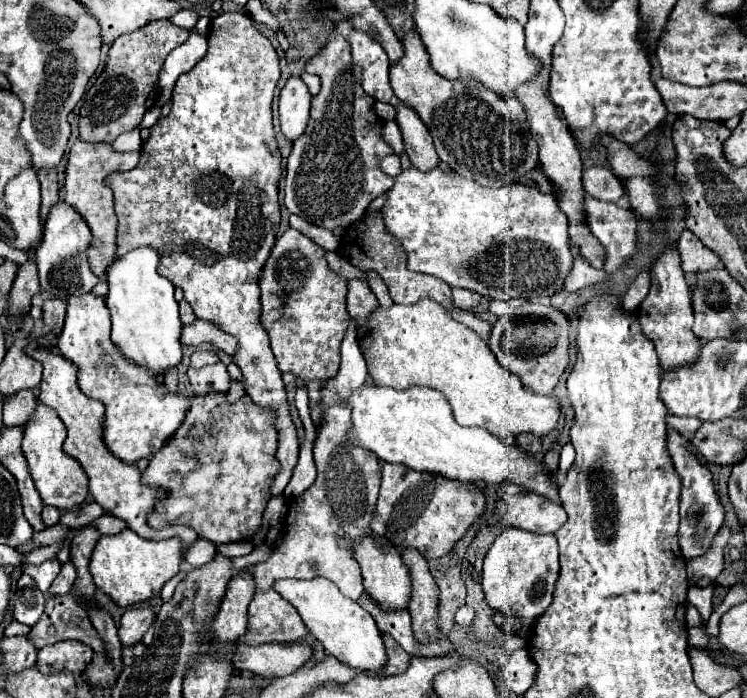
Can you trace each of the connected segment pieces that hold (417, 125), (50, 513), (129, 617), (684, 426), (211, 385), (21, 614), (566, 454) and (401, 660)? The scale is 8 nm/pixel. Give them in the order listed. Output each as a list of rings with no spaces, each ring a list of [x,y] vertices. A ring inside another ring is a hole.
[[[399,103],[397,125],[403,133],[405,151],[411,159],[413,167],[417,167],[419,171],[431,171],[433,167],[437,167],[439,157],[435,153],[431,135],[427,131],[427,127],[423,125],[423,121],[419,119],[419,115],[413,109],[409,109],[407,105]]]
[[[43,507],[43,523],[45,523],[45,527],[57,525],[59,517],[61,517],[59,509],[55,509],[55,507]]]
[[[143,603],[139,607],[127,607],[123,617],[121,617],[121,627],[119,627],[119,639],[123,647],[137,645],[147,629],[153,623],[153,609]]]
[[[667,415],[667,427],[679,431],[685,439],[691,439],[695,435],[695,431],[701,427],[701,419],[693,419],[693,417],[675,417],[675,415]]]
[[[215,363],[203,369],[189,369],[187,375],[195,395],[227,393],[231,385],[231,377],[227,377],[227,367],[223,363]]]
[[[21,575],[17,581],[17,589],[13,595],[15,603],[13,603],[13,617],[23,623],[23,625],[35,625],[37,619],[43,615],[43,607],[45,607],[45,597],[43,593],[37,589],[37,585],[33,583],[33,579],[29,575]]]
[[[571,443],[563,445],[563,449],[561,449],[561,457],[559,457],[559,471],[561,471],[561,475],[573,465],[573,459],[575,459],[573,445],[571,445]]]
[[[383,635],[383,641],[385,641],[385,647],[387,647],[387,665],[385,665],[385,675],[397,675],[397,673],[403,673],[407,667],[409,667],[409,661],[411,661],[411,655],[405,653],[401,649],[401,645],[389,637],[389,635]]]

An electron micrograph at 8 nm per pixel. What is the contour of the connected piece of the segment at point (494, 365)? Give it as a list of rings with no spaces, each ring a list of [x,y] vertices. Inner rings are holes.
[[[421,299],[413,305],[393,305],[389,309],[379,307],[371,313],[367,323],[357,333],[359,345],[365,349],[365,361],[369,367],[369,375],[377,385],[385,387],[397,387],[407,389],[413,385],[419,387],[431,387],[441,391],[447,401],[451,403],[453,415],[459,425],[465,427],[483,427],[489,433],[497,435],[505,443],[515,441],[521,433],[533,433],[535,437],[545,437],[553,429],[557,429],[559,419],[563,415],[561,401],[555,395],[537,395],[523,387],[523,383],[501,363],[497,363],[497,357],[491,353],[487,343],[479,339],[467,325],[455,321],[437,301],[433,299]]]

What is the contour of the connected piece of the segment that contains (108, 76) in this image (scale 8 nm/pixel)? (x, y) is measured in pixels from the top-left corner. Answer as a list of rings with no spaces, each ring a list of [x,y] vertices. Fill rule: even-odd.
[[[167,19],[153,21],[133,33],[121,35],[113,41],[107,57],[107,69],[97,77],[95,85],[87,91],[85,105],[79,115],[79,141],[87,143],[113,143],[121,133],[133,131],[139,127],[145,111],[147,111],[147,95],[143,89],[153,91],[157,97],[157,75],[165,57],[185,43],[189,37],[187,29],[175,27]],[[143,87],[143,89],[141,89]]]

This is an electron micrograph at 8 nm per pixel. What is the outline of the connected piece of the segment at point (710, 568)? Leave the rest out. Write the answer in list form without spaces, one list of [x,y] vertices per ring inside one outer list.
[[[721,527],[721,531],[717,533],[717,537],[713,539],[709,550],[693,559],[688,559],[686,563],[686,571],[688,581],[691,585],[699,579],[699,577],[707,577],[707,579],[715,579],[724,568],[725,549],[731,538],[731,531],[727,527]]]

